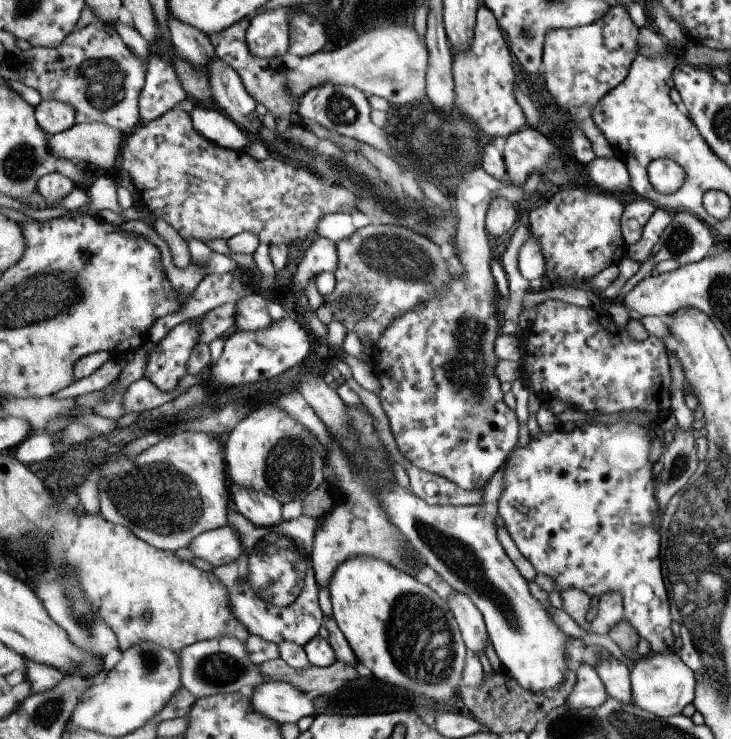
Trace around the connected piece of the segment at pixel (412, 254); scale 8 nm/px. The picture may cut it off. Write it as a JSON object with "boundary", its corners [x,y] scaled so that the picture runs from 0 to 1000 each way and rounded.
{"boundary":[[[540,303],[502,304],[490,310],[480,322],[461,327],[464,360],[458,365],[461,387],[450,401],[442,401],[447,411],[458,411],[472,401],[497,398],[505,403],[505,419],[488,422],[469,411],[458,433],[469,436],[476,449],[491,452],[491,457],[508,457],[516,465],[524,449],[540,436],[540,430],[568,419],[568,414],[598,403],[617,382],[620,371],[611,357],[613,346],[601,330],[568,310]]]}

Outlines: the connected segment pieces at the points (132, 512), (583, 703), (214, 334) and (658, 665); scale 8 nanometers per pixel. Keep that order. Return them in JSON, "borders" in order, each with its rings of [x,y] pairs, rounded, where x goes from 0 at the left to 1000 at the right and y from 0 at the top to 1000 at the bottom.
{"borders":[[[[248,583],[244,587],[235,589],[233,593],[224,593],[218,601],[208,604],[204,609],[198,609],[196,614],[190,614],[187,620],[166,617],[166,620],[157,620],[157,622],[149,622],[149,625],[141,625],[135,629],[138,633],[138,650],[135,650],[135,681],[138,682],[137,696],[141,696],[149,706],[178,713],[190,728],[208,736],[212,742],[234,746],[245,742],[259,742],[261,733],[264,733],[269,725],[311,712],[313,691],[319,687],[317,660],[309,625],[309,599],[302,599],[300,591],[302,591],[302,589],[297,589],[295,593],[293,593],[289,586],[283,585]]],[[[795,899],[787,908],[787,931],[776,945],[776,955],[795,959],[817,958],[828,947],[829,936],[822,920],[806,899]]],[[[311,410],[286,419],[275,436],[275,457],[272,463],[285,465],[297,457],[306,457],[321,445],[321,411]]],[[[926,881],[870,889],[870,896],[860,908],[865,953],[899,972],[927,968],[936,955],[948,949],[951,915],[937,897],[929,893]]]]}

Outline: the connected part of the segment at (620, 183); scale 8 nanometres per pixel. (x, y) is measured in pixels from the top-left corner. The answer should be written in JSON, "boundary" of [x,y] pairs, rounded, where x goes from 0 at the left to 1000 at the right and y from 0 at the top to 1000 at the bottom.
{"boundary":[[[843,211],[839,214],[814,212],[802,223],[800,230],[808,246],[828,261],[850,263],[862,250],[854,218],[847,217]]]}

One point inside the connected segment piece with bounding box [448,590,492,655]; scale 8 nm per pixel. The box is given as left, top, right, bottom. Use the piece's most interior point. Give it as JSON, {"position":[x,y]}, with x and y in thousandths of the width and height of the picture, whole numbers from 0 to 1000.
{"position":[644,840]}

